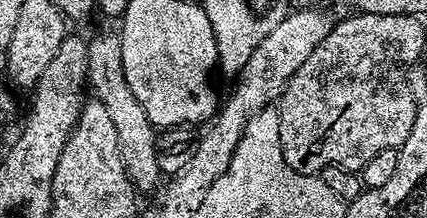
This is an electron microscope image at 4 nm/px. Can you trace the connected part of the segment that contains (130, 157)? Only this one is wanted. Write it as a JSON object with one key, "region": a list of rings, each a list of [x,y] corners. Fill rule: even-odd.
{"region":[[[115,29],[104,30],[93,38],[87,39],[88,43],[88,81],[87,85],[94,93],[95,101],[106,104],[106,112],[110,121],[118,132],[118,148],[122,152],[122,164],[126,168],[128,178],[141,195],[151,195],[161,185],[162,175],[158,168],[156,155],[157,131],[152,121],[146,116],[142,104],[130,92],[130,84],[126,84],[126,72],[122,68],[122,44],[120,35]]]}

